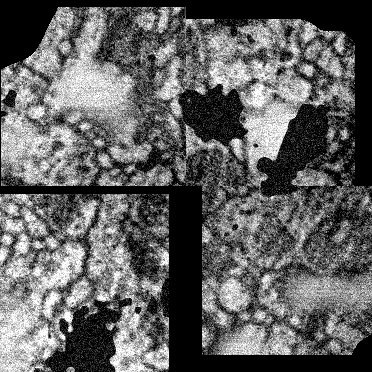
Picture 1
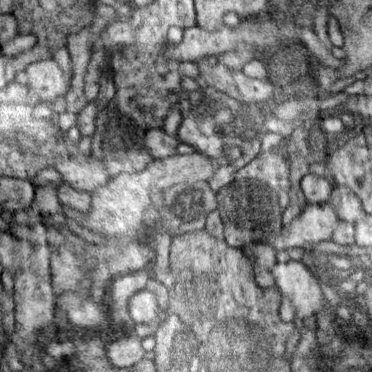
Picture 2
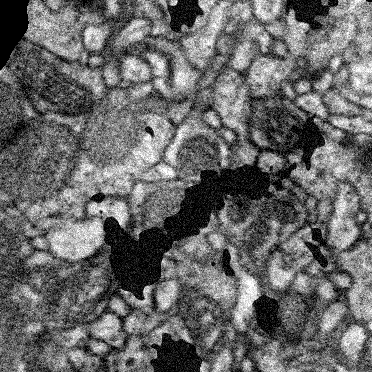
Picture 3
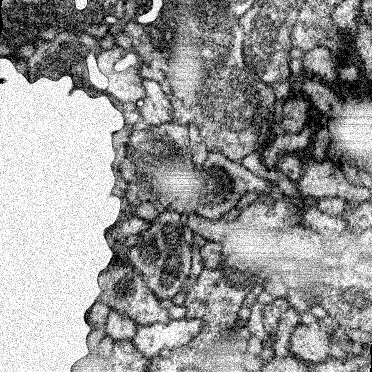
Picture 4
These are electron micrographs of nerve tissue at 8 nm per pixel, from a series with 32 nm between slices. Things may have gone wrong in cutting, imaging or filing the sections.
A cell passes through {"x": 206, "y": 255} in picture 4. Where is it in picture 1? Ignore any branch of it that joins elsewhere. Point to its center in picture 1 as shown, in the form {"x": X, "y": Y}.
{"x": 111, "y": 179}

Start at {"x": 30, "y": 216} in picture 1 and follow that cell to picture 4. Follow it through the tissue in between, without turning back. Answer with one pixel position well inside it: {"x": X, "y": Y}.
{"x": 274, "y": 287}

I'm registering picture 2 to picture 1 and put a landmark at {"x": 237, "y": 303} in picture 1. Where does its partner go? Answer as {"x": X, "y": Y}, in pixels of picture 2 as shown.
{"x": 143, "y": 315}

